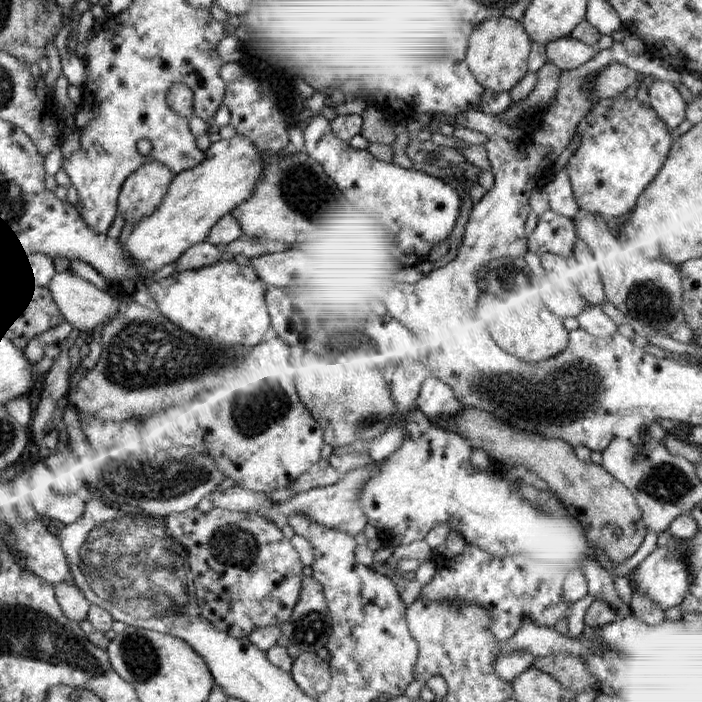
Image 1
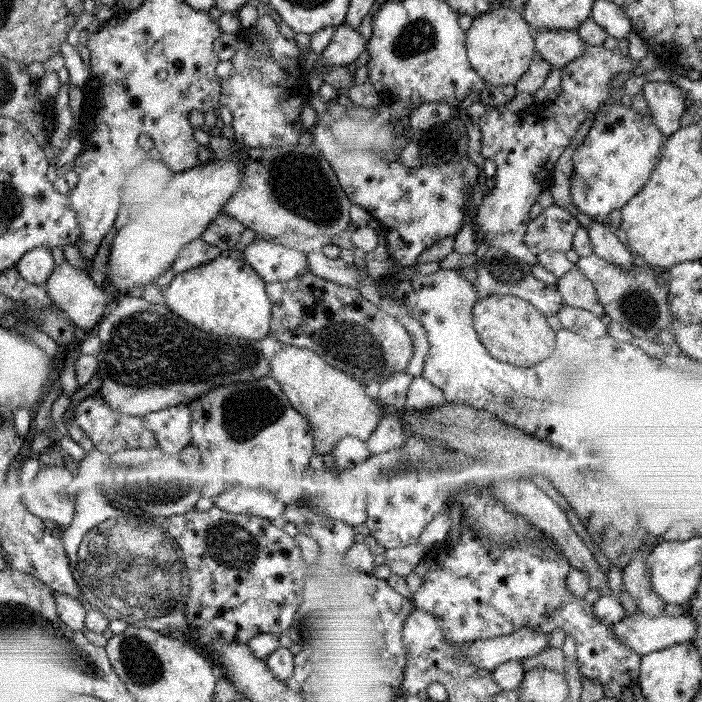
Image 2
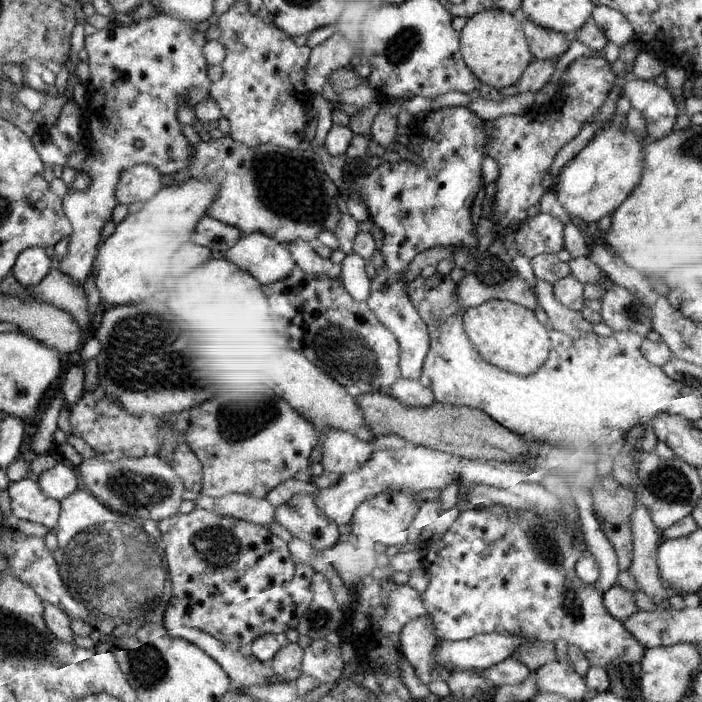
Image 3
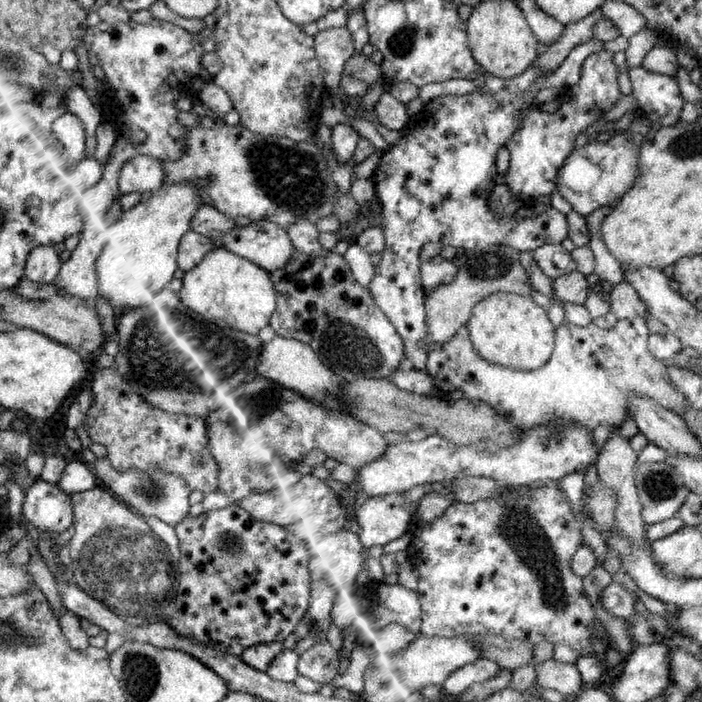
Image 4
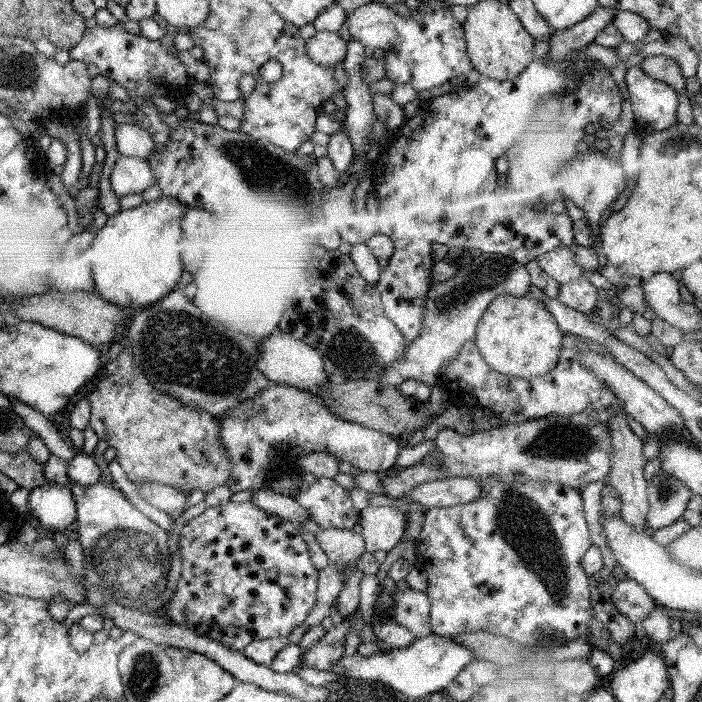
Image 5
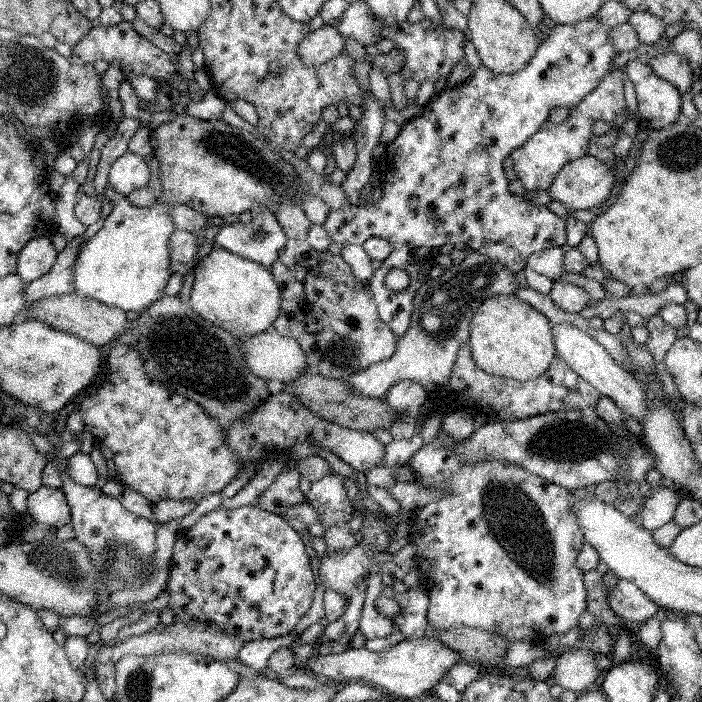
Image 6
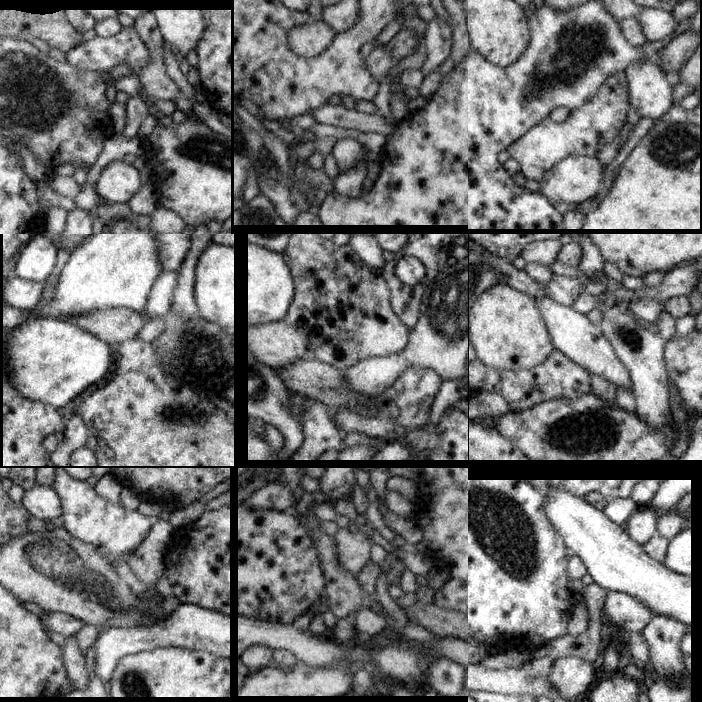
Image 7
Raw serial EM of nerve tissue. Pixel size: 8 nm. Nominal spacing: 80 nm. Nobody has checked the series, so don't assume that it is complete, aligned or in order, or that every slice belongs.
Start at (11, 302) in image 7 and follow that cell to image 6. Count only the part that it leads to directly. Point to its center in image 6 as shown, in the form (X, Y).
(59, 282)

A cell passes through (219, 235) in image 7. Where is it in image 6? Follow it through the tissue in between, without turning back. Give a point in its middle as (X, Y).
(263, 240)

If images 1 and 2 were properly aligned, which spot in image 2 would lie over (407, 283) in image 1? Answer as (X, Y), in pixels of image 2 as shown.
(408, 280)

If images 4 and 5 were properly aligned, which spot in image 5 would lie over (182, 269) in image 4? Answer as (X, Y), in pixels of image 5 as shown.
(190, 271)

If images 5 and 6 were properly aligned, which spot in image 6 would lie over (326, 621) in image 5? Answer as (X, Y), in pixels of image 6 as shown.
(321, 622)

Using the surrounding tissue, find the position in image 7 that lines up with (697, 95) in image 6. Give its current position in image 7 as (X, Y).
(695, 90)

